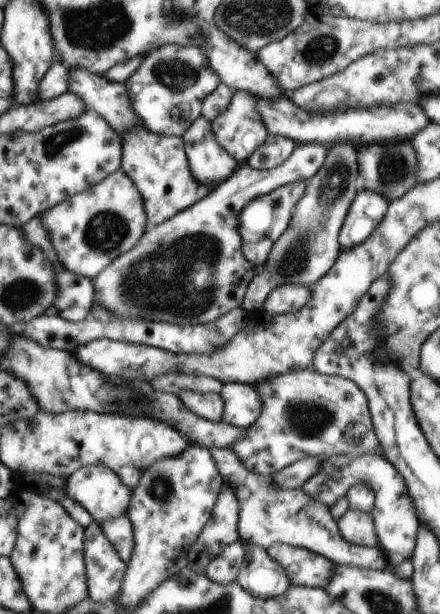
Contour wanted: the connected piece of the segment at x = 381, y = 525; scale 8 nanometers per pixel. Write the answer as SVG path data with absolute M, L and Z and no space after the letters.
M380 451L374 454L368 452L368 454L336 454L329 458L322 457L320 470L314 476L310 476L300 490L304 490L304 494L326 504L330 509L338 499L347 496L348 490L354 484L364 484L375 494L373 513L375 532L379 547L384 551L391 569L410 560L416 548L419 530L416 510L414 510L412 498L408 496L404 478L396 472L396 468L386 460Z

